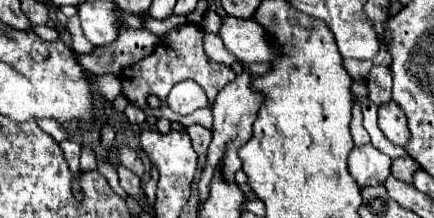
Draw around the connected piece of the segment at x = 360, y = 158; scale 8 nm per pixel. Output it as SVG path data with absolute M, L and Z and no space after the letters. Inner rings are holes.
M370 143L360 145L348 155L348 171L360 187L382 185L390 175L390 157Z

